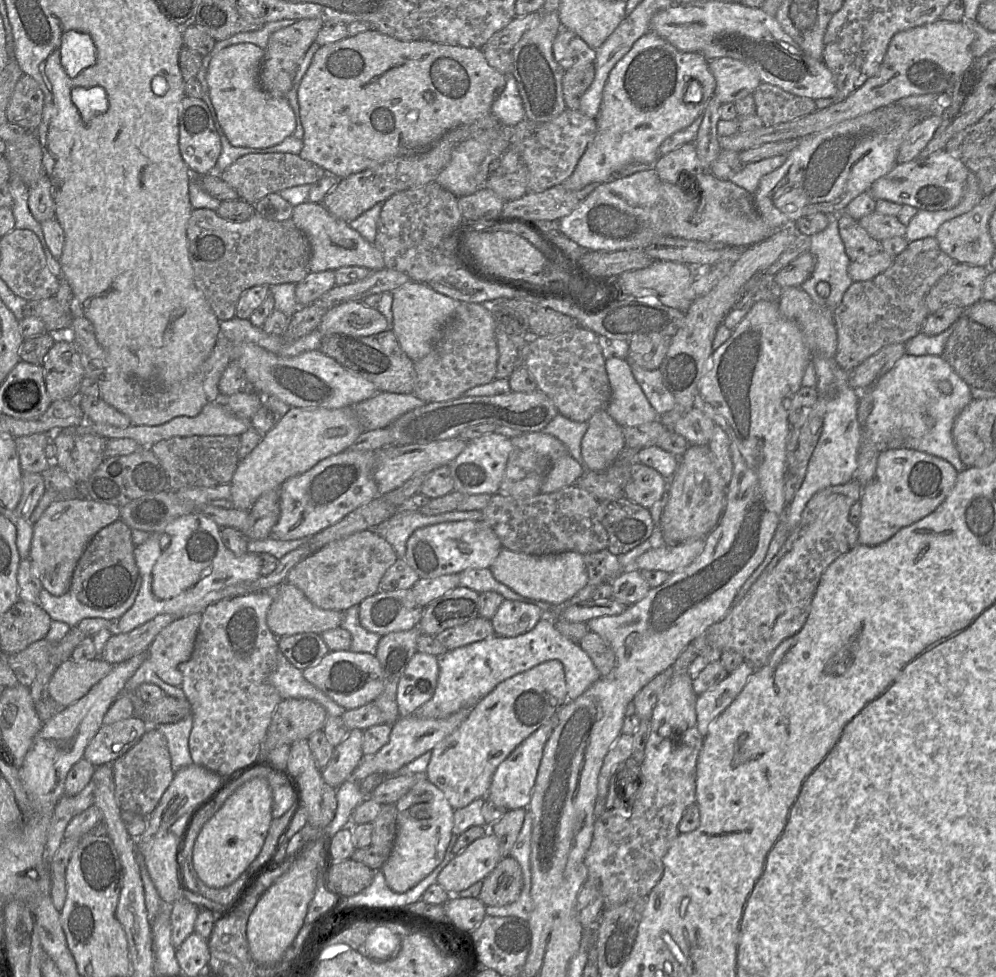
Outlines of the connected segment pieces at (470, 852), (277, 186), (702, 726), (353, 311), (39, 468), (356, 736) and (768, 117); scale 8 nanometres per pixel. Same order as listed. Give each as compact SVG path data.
M489 831L455 855L439 873L436 883L449 894L458 894L484 880L502 858L499 841Z
M273 152L244 155L218 175L222 181L237 191L240 200L255 204L270 193L279 193L281 190L298 185L312 185L325 174L323 168L297 154Z
M743 662L717 685L697 695L697 729L705 737L714 720L734 701L755 670Z
M352 301L328 309L316 330L322 337L333 334L367 337L388 329L386 318L376 308Z
M34 433L15 438L22 472L42 473L51 464L45 447L51 442L48 433Z
M352 729L346 738L334 747L327 766L321 770L327 784L337 789L349 779L363 758L363 730Z
M764 82L758 85L753 98L755 113L767 127L794 120L816 110L813 99L796 96Z

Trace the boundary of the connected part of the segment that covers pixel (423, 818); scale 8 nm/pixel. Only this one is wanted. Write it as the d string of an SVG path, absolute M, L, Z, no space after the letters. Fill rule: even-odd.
M427 778L417 782L395 805L397 834L381 871L389 888L403 893L416 886L442 862L453 835L455 810L444 793Z

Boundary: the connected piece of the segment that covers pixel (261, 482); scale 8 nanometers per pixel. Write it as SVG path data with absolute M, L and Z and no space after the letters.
M353 407L290 408L257 446L239 460L230 482L233 509L250 510L262 494L279 488L289 478L311 469L321 460L348 449L362 433Z

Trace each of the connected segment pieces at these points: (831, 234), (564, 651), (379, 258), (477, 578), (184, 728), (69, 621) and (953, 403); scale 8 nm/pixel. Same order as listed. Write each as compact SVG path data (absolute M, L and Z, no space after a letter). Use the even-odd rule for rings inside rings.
M832 213L826 215L828 215L829 218L828 226L823 231L811 236L811 245L808 252L812 254L815 259L814 270L800 285L800 288L804 290L819 307L827 306L830 310L834 310L841 303L844 293L853 281L848 274L848 267L851 261L847 256L845 246L839 234L838 214ZM820 281L827 282L830 285L830 294L826 299L820 297L816 292L816 285Z
M544 616L532 630L524 634L515 637L492 635L483 640L444 652L443 654L437 656L439 675L435 692L432 698L424 703L414 715L423 718L440 719L446 718L463 708L474 707L504 680L549 660L559 660L564 666L568 696L567 701L573 701L578 698L592 684L601 678L592 659L579 646L579 644L572 642L570 639L562 635L555 628L554 619Z
M305 202L294 206L291 216L295 226L309 240L311 246L310 272L335 271L346 266L359 266L369 271L385 268L382 253L350 225L333 216L322 203Z
M490 568L466 569L460 572L459 576L460 580L458 586L470 588L477 593L495 591L501 594L504 599L534 604L538 606L543 613L551 613L553 608L553 605L548 602L526 598L514 592L505 584L497 581Z
M189 715L175 723L160 724L157 729L164 736L174 773L193 763L189 751L189 736L193 727L193 717Z
M44 588L40 591L38 603L52 620L61 621L71 627L86 618L97 618L98 613L110 610L96 610L82 604L68 591L64 595L54 596Z
M904 354L888 372L866 390L871 394L872 409L865 421L865 429L870 431L870 438L876 444L881 443L881 435L885 434L888 429L899 428L902 432L906 432L906 448L939 457L950 463L958 473L967 468L960 460L953 441L952 428L957 416L973 397L970 386L958 376L947 361L934 355Z

